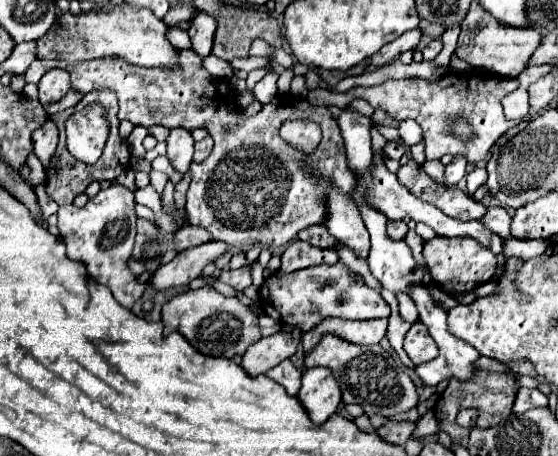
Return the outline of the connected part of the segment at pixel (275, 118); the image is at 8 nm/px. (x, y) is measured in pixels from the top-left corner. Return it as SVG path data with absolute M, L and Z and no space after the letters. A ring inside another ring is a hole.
M191 49L179 51L179 65L171 69L145 69L123 61L121 57L101 57L95 61L81 61L81 63L65 63L65 61L45 61L35 59L31 67L25 71L27 83L39 83L43 73L49 69L59 67L71 73L73 89L81 91L83 95L97 89L113 89L119 97L119 121L127 119L133 125L163 125L163 127L183 127L183 129L207 129L215 141L213 153L203 163L191 163L191 185L187 191L187 215L191 225L205 227L217 241L223 241L231 247L245 247L245 245L267 245L267 247L281 247L287 245L297 237L297 233L311 225L321 225L327 219L325 197L323 191L315 185L317 177L325 177L335 183L341 193L351 197L351 189L355 189L355 173L347 169L343 137L339 133L337 119L327 107L313 107L301 97L291 95L277 95L273 97L263 109L253 115L245 117L243 109L237 103L237 93L229 87L227 81L213 79L201 63L201 57ZM289 119L313 119L323 129L323 139L313 155L301 157L297 149L287 145L279 137L279 127L283 121Z

